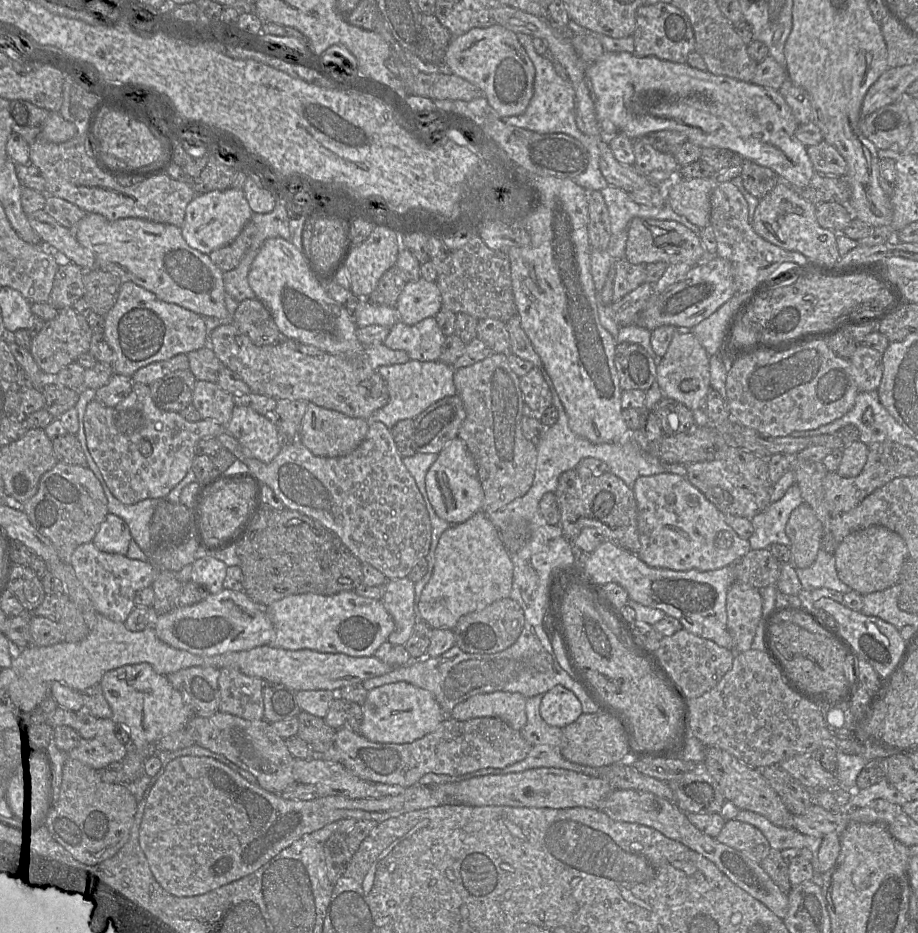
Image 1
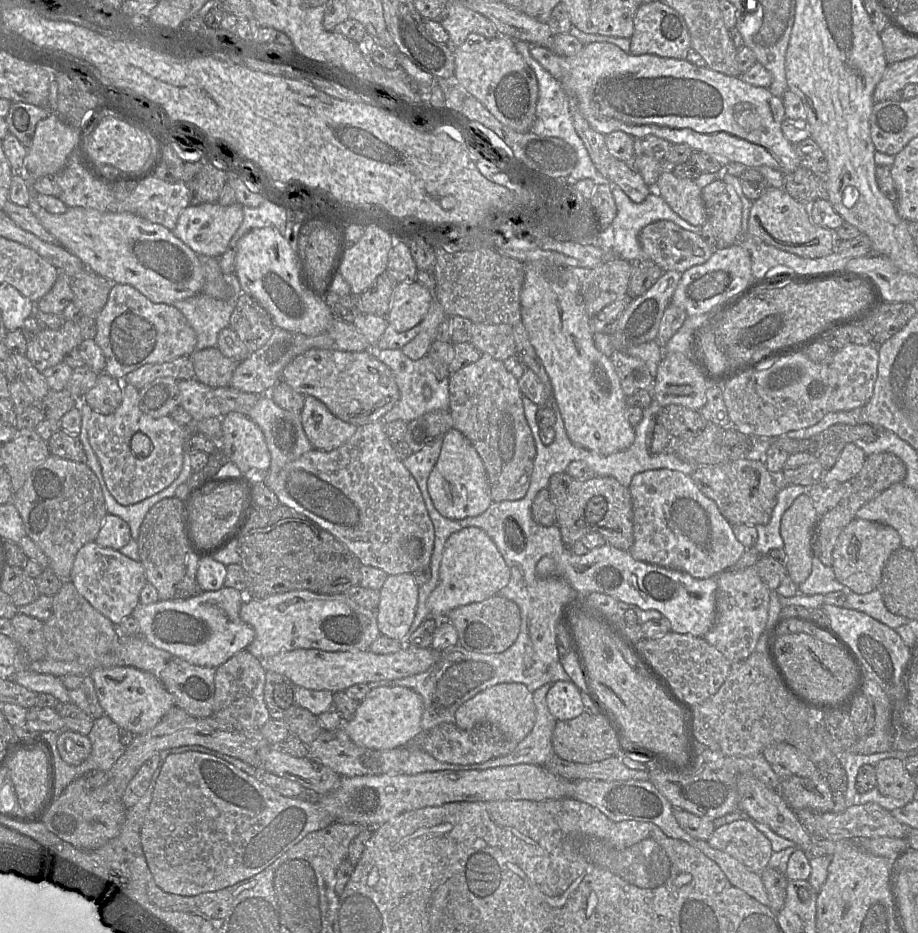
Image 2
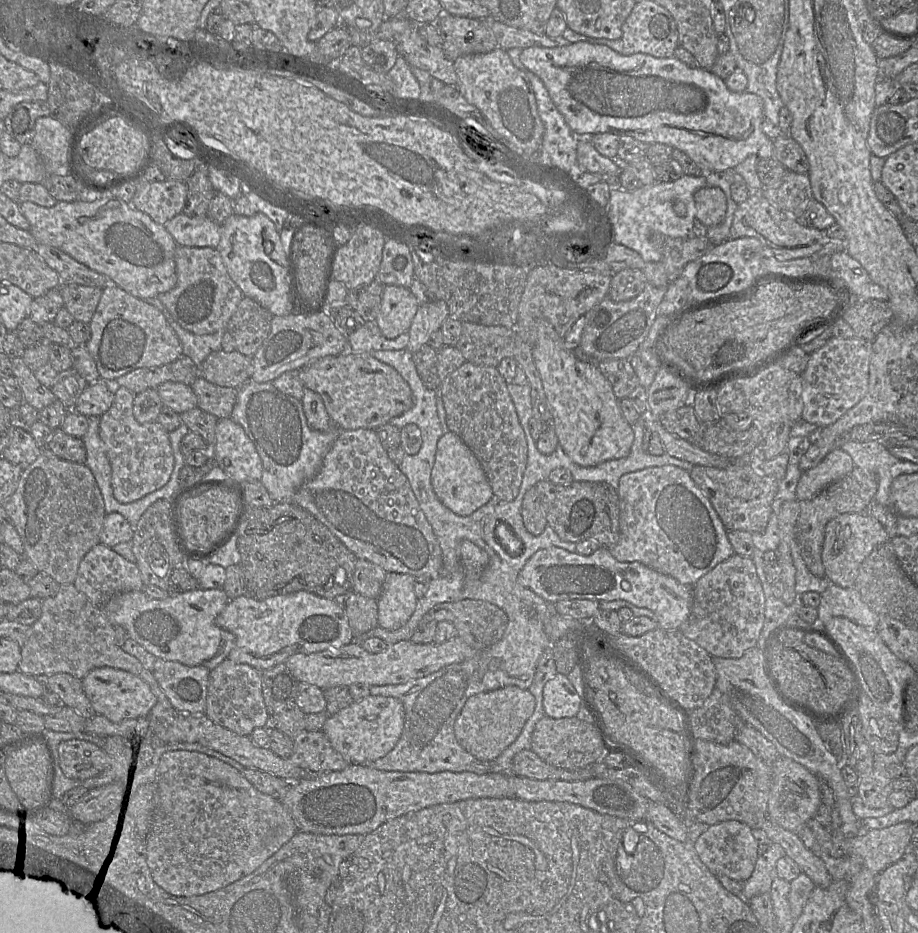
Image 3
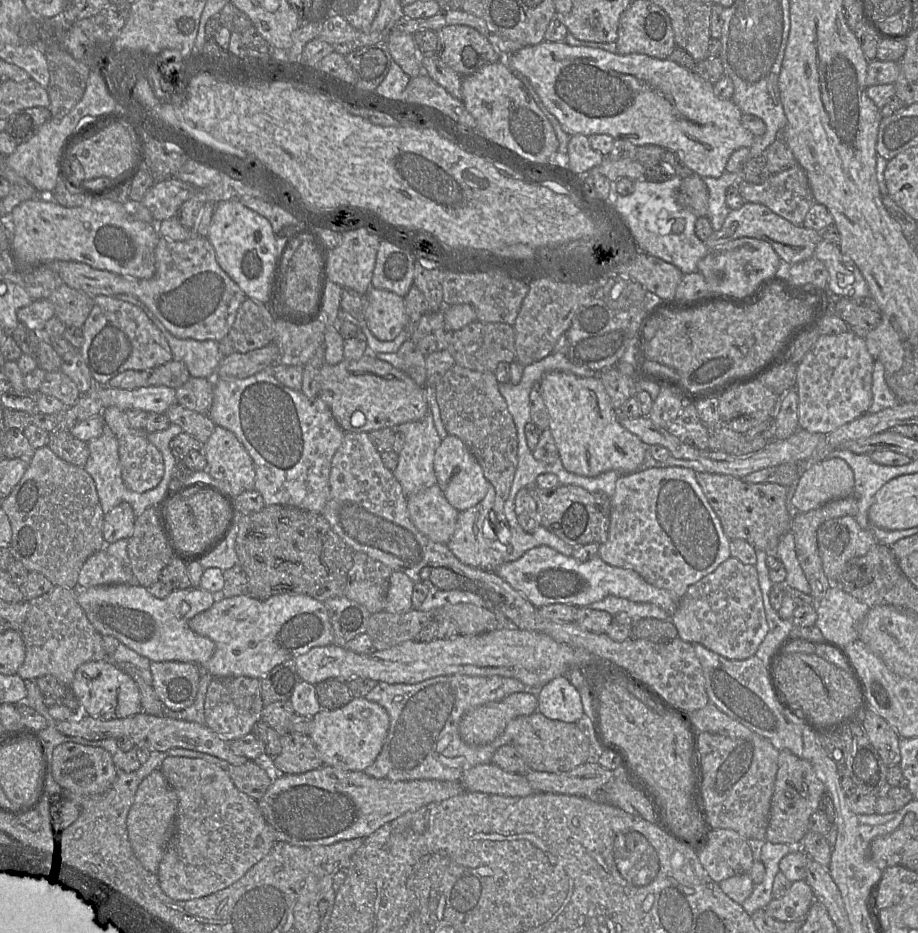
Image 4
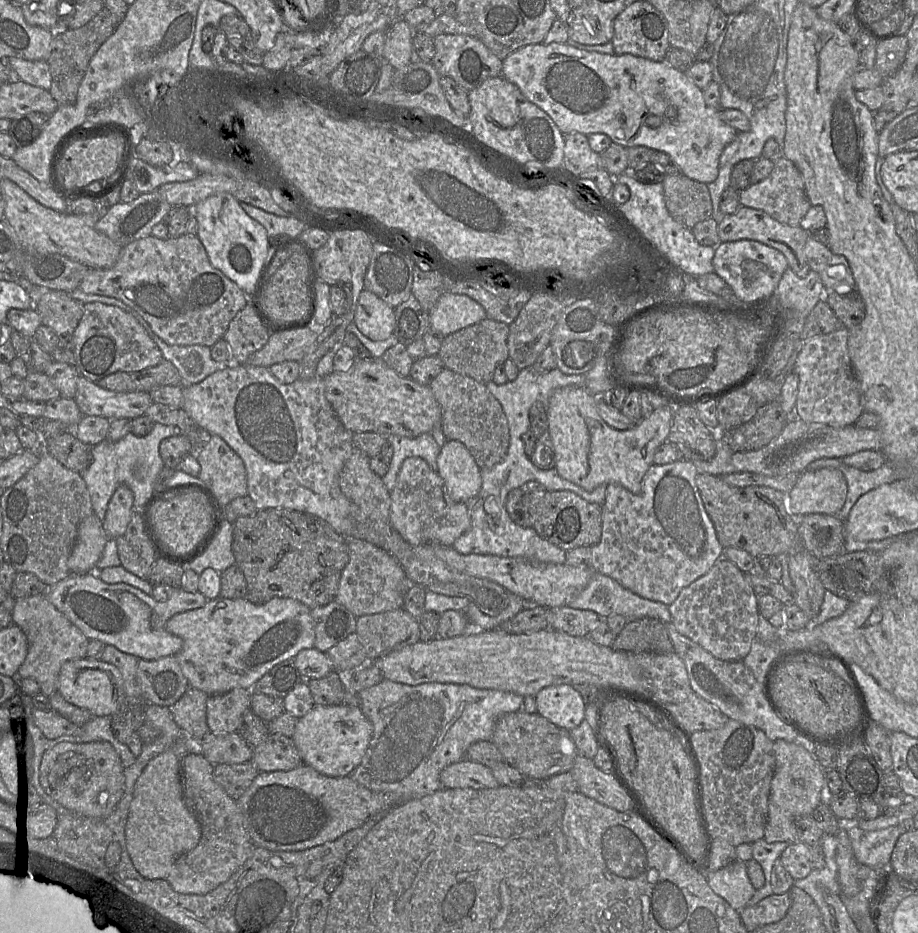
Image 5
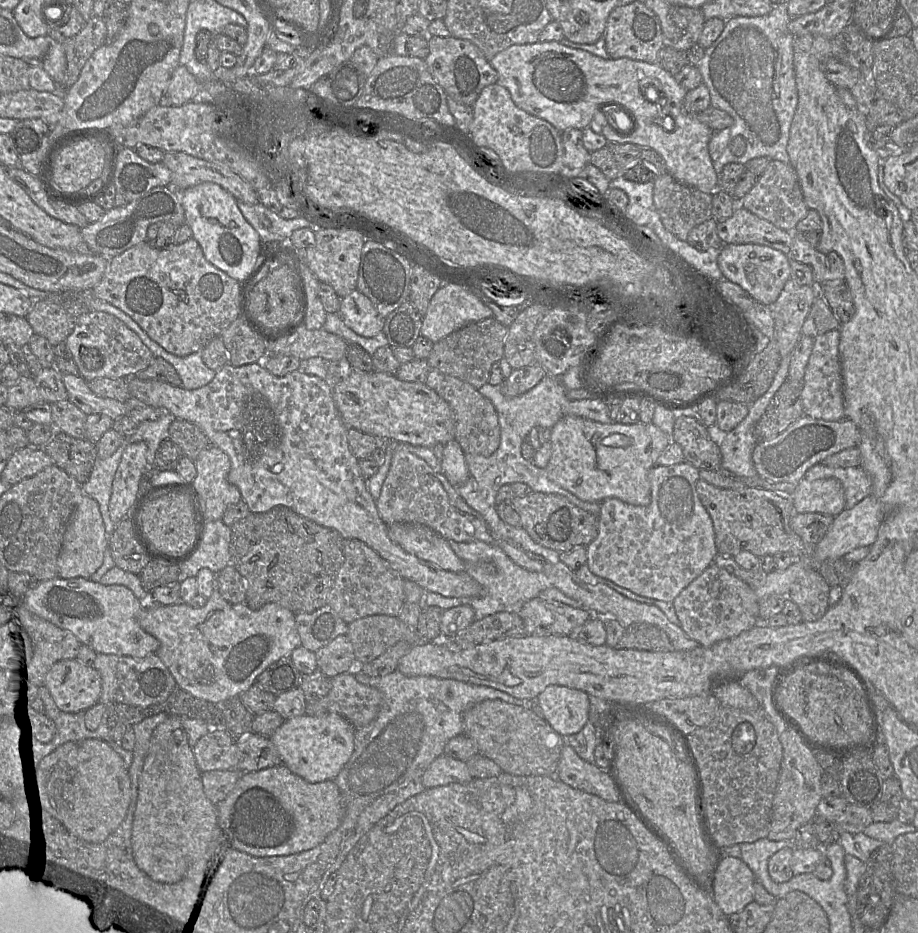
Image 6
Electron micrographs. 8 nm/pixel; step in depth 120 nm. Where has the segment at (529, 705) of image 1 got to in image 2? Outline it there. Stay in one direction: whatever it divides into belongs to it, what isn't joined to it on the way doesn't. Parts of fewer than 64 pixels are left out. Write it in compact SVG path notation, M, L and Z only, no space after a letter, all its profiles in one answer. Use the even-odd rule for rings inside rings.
M552 683L544 684L532 692L535 723L531 732L517 744L510 754L489 760L488 768L483 770L518 764L545 766L556 756L552 746L552 735L557 721L550 714L546 704L546 694L551 685ZM498 764L505 765L494 766Z

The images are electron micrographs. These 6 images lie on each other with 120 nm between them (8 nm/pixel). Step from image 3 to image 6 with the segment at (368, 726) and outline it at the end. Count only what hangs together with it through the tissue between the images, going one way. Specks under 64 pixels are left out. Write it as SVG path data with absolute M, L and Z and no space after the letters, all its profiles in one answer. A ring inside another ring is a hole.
M338 714L323 716L295 716L284 723L270 736L282 764L291 772L310 783L334 780L354 751L355 728Z

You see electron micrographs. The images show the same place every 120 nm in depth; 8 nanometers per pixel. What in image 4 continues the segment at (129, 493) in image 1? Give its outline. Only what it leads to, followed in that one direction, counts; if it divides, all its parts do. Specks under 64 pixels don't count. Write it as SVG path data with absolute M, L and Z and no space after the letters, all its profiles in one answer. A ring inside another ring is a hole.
M116 406L104 408L101 416L117 438L121 475L125 486L137 493L144 493L155 488L164 476L165 466L161 452L147 439L148 433L132 428L126 411Z

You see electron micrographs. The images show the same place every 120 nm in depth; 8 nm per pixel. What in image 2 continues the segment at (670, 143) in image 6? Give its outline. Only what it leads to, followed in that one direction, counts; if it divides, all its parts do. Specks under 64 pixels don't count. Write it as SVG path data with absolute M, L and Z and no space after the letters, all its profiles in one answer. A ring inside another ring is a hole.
M593 42L593 43L586 44L586 45L584 45L583 49L578 54L576 54L575 56L571 56L571 57L557 55L554 52L552 52L550 49L547 49L545 46L534 44L534 45L530 46L530 54L545 70L547 70L561 84L563 90L568 95L568 107L569 107L569 96L572 96L575 98L575 100L577 102L577 108L578 108L579 112L584 117L584 119L588 122L589 126L594 131L601 133L605 136L613 131L622 131L622 132L625 132L626 134L631 135L634 138L640 138L640 137L644 137L644 136L648 136L648 135L653 135L656 137L665 139L672 144L687 144L689 147L691 147L693 149L693 151L702 151L707 154L711 154L711 155L715 156L716 158L723 159L724 161L726 161L726 163L737 162L737 163L741 163L741 164L745 165L746 167L753 167L753 168L757 168L757 167L765 165L765 166L769 166L775 170L778 170L783 174L793 172L800 166L800 160L795 152L794 145L785 138L785 136L783 135L782 130L781 130L781 123L785 119L785 111L784 111L783 101L781 98L778 98L778 97L772 95L770 93L770 91L768 90L768 88L752 86L750 84L747 84L743 80L741 80L739 77L727 76L722 73L713 71L706 66L698 67L698 66L686 61L685 59L665 58L665 57L660 57L660 56L653 55L653 54L643 54L643 55L627 54L623 50L621 50L618 46L616 46L612 43L608 43L608 42Z

